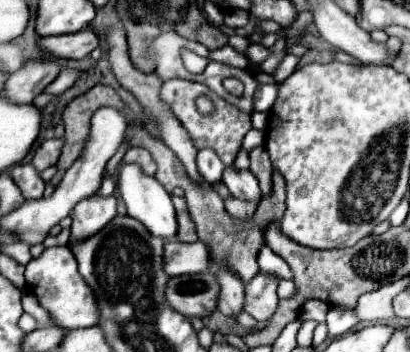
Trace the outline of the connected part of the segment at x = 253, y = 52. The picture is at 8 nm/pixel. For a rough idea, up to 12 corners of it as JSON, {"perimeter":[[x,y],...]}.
{"perimeter":[[251,43],[247,57],[255,57],[255,63],[263,63],[269,57],[269,49],[259,43]]}

